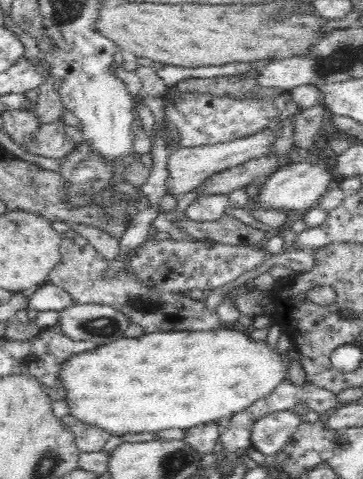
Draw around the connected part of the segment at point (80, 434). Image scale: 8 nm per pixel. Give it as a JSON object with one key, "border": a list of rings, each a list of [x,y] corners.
{"border":[[[71,414],[63,416],[62,422],[75,433],[75,442],[81,452],[99,452],[109,442],[111,433],[99,426],[85,423]]]}

